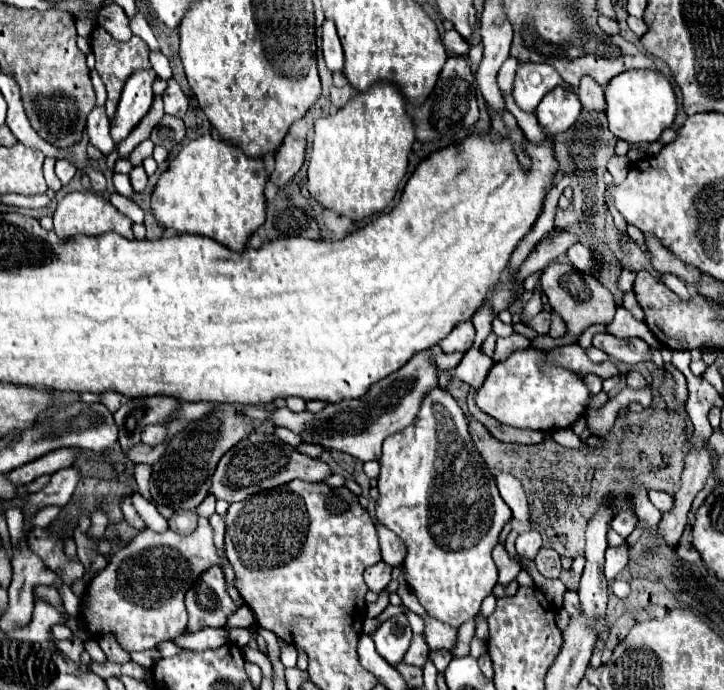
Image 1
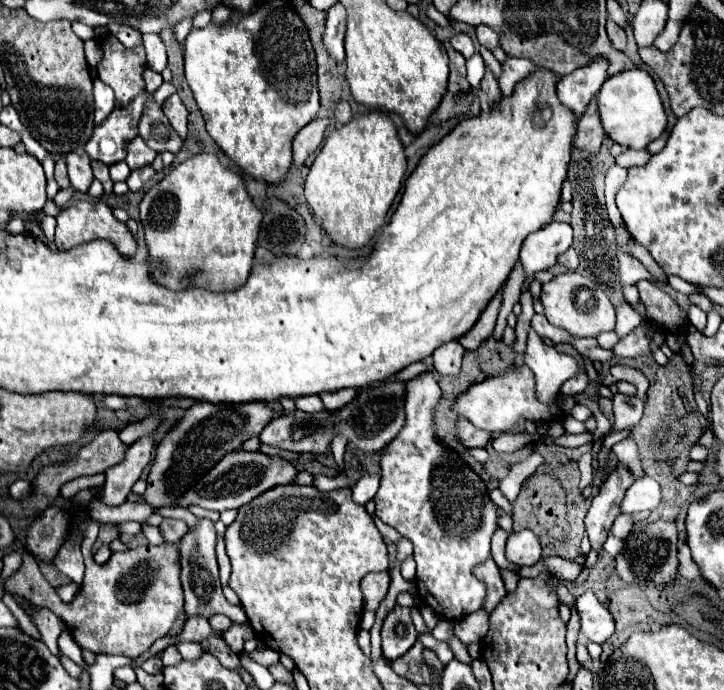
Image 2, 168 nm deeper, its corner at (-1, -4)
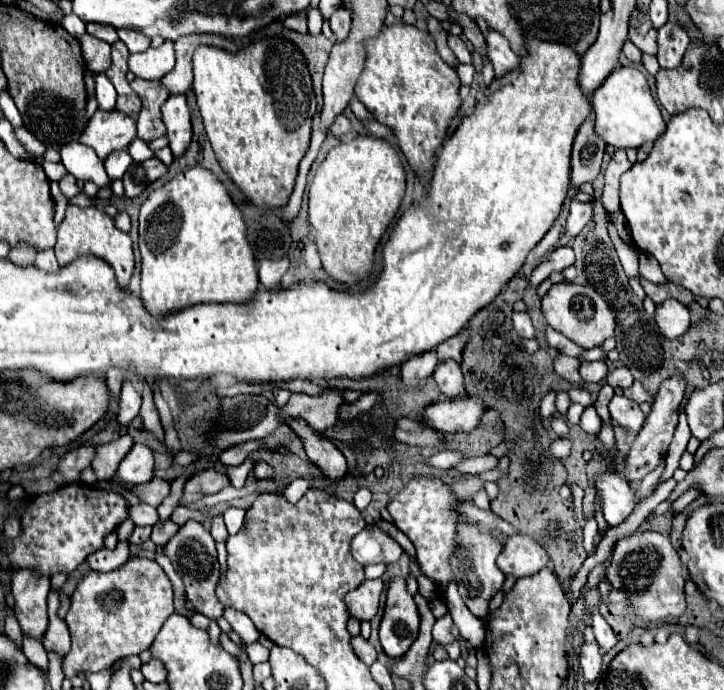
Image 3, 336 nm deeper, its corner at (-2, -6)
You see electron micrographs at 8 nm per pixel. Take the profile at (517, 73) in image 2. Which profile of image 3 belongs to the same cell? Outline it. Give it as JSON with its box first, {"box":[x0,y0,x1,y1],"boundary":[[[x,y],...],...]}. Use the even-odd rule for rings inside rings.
{"box":[486,30,520,78],"boundary":[[[490,30],[488,38],[486,38],[486,46],[488,46],[490,62],[494,64],[496,78],[502,78],[504,74],[508,74],[520,66],[520,58],[510,50],[508,40],[504,36],[500,36],[498,32]]]}

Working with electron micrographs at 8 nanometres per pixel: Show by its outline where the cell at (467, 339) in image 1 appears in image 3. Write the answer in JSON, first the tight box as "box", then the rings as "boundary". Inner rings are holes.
{"box":[434,360,464,398],"boundary":[[[444,360],[438,364],[436,372],[434,372],[434,380],[438,382],[442,394],[446,398],[458,398],[462,396],[464,390],[464,378],[462,378],[462,370],[460,364],[456,360]]]}

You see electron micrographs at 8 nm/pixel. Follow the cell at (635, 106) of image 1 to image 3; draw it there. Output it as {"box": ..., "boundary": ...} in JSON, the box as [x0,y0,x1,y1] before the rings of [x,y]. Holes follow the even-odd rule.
{"box":[592,68,666,150],"boundary":[[[616,68],[592,94],[592,106],[596,112],[596,134],[602,136],[604,142],[614,148],[628,150],[640,148],[644,144],[650,146],[666,130],[660,108],[656,106],[648,88],[646,76],[636,68]]]}

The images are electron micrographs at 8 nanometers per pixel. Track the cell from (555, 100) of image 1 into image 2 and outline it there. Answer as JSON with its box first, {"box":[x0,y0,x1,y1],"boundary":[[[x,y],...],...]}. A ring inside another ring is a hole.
{"box":[557,56,609,116],"boundary":[[[599,56],[591,64],[577,68],[575,72],[559,80],[557,96],[567,108],[575,112],[575,116],[581,116],[589,100],[601,90],[603,82],[607,80],[607,66],[609,60]]]}

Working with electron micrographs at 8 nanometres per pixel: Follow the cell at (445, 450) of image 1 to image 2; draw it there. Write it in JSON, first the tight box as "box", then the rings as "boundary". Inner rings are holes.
{"box":[375,372,497,620],"boundary":[[[425,372],[405,382],[405,414],[407,424],[385,448],[381,458],[381,486],[375,494],[377,516],[393,526],[403,538],[411,540],[417,562],[419,596],[443,618],[457,620],[481,608],[485,584],[473,576],[473,568],[489,558],[489,542],[497,530],[497,506],[491,502],[483,480],[461,460],[461,456],[445,448],[433,438],[433,408],[441,398],[435,374]]]}

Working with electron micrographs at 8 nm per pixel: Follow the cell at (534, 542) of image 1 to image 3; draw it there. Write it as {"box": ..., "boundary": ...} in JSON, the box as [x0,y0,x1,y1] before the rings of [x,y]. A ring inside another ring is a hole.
{"box":[498,534,548,578],"boundary":[[[526,534],[508,536],[504,542],[504,550],[498,556],[498,568],[504,574],[512,574],[516,578],[536,574],[546,564],[548,564],[546,550]]]}

